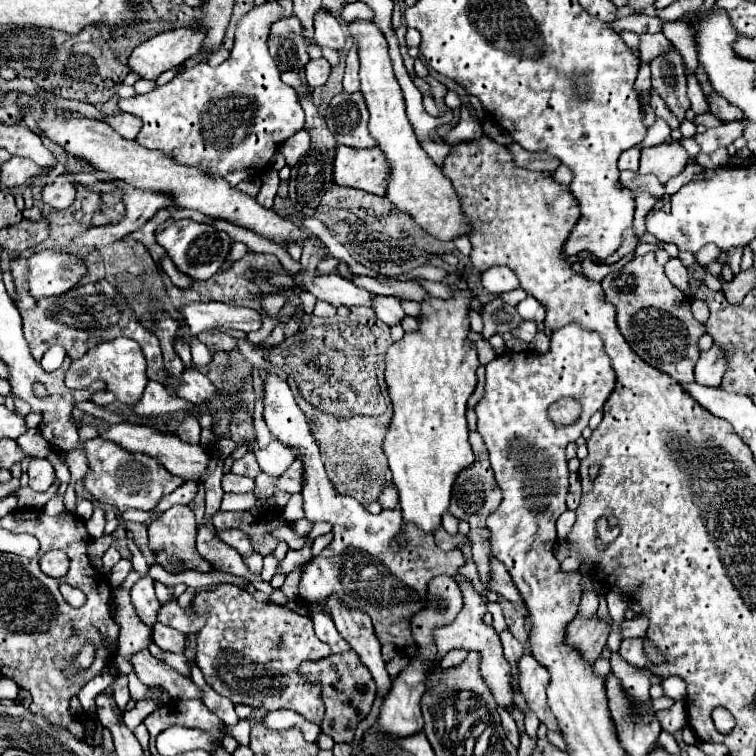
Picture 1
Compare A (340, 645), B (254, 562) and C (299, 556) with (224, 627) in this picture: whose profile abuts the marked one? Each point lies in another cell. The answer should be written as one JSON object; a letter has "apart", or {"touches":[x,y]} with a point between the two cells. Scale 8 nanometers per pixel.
{"A":{"touches":[318,636]},"B":"apart","C":"apart"}

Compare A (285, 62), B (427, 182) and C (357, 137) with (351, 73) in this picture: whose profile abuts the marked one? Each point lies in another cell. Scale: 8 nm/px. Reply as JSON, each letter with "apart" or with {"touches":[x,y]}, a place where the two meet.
{"A":"apart","B":{"touches":[359,64]},"C":{"touches":[351,92]}}

